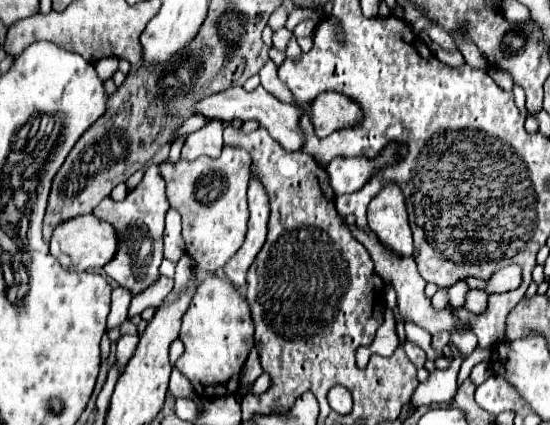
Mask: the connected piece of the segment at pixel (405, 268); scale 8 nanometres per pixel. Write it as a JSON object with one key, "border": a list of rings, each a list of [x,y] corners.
{"border":[[[350,225],[350,231],[354,233],[354,237],[358,237],[360,241],[366,243],[366,249],[370,251],[370,255],[374,257],[374,269],[376,273],[388,283],[394,285],[396,289],[396,299],[398,299],[398,309],[400,309],[400,315],[404,321],[414,321],[416,325],[420,325],[422,329],[430,331],[432,335],[434,333],[440,333],[440,331],[448,331],[448,329],[466,329],[464,325],[460,325],[448,309],[442,309],[442,311],[434,311],[428,297],[424,295],[424,285],[422,285],[422,277],[416,269],[416,261],[414,259],[406,259],[406,257],[394,257],[394,253],[388,253],[388,249],[374,237],[374,235],[368,235],[368,233],[362,233],[360,229],[356,229],[356,225]]]}

